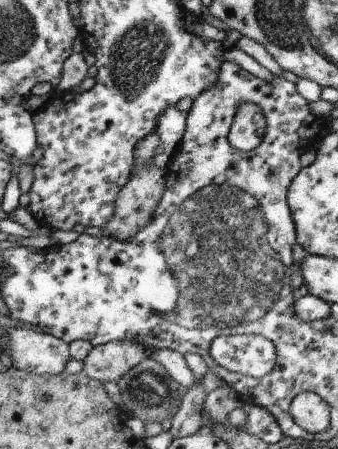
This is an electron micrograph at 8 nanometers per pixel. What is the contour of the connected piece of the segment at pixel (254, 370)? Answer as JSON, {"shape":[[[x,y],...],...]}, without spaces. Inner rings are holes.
{"shape":[[[260,335],[217,336],[209,353],[218,366],[249,378],[263,378],[276,360],[273,344]]]}

